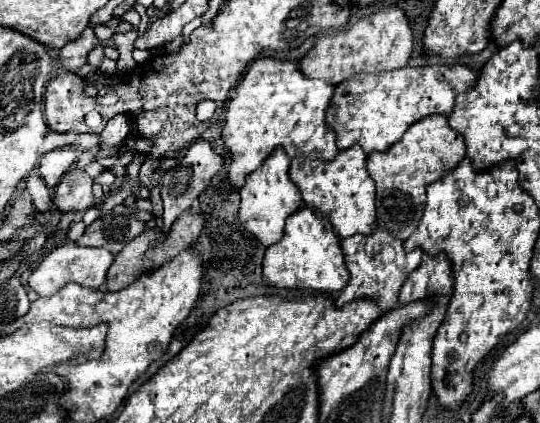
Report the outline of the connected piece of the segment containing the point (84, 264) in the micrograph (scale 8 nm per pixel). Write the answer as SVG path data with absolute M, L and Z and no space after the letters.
M65 243L57 247L57 251L51 251L49 255L43 257L41 265L31 273L29 277L29 287L39 295L39 297L51 297L57 291L61 291L67 283L79 283L89 289L99 289L105 283L107 269L113 263L113 255L103 249L91 249L91 247L79 247L75 243Z

